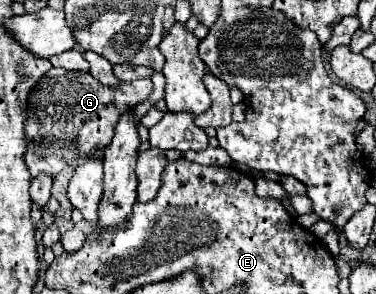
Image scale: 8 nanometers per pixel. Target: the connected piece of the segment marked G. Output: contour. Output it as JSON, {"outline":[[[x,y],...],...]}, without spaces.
{"outline":[[[52,67],[28,95],[24,133],[30,139],[24,163],[30,175],[38,177],[38,173],[50,173],[50,177],[56,177],[88,151],[94,153],[110,145],[120,117],[132,111],[134,105],[146,101],[150,93],[150,79],[138,79],[120,89],[106,89],[106,85],[96,81],[90,73]]]}

